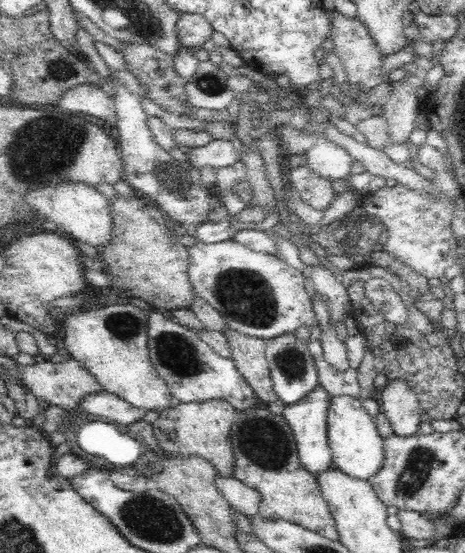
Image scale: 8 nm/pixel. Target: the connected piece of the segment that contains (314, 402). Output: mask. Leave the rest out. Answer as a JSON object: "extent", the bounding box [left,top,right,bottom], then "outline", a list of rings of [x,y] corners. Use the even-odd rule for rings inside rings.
{"extent":[282,385,334,478],"outline":[[[318,385],[318,388],[314,392],[306,395],[300,404],[286,407],[282,414],[283,418],[293,430],[302,468],[310,471],[310,474],[314,475],[315,478],[316,476],[320,476],[324,471],[329,471],[330,467],[334,467],[326,430],[328,400],[330,400],[330,393]]]}

